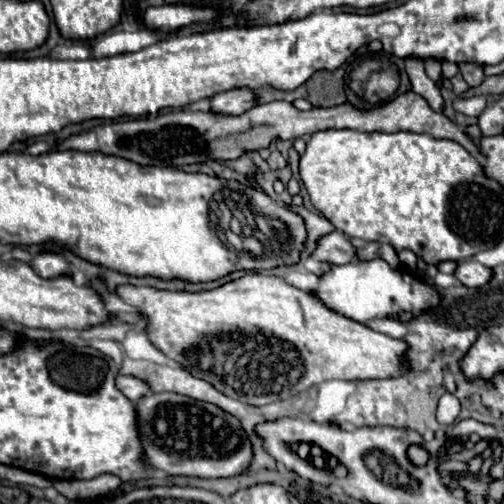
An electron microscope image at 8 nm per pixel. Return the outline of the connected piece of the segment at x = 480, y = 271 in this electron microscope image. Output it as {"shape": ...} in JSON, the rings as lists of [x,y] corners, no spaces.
{"shape":[[[467,260],[467,262],[459,262],[457,270],[455,270],[455,278],[469,286],[469,288],[479,288],[483,284],[487,284],[487,280],[491,280],[491,268],[483,266],[477,260]]]}

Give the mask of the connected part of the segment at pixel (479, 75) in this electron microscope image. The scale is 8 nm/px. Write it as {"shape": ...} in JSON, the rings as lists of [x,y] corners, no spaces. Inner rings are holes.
{"shape":[[[459,64],[459,72],[469,86],[479,86],[485,78],[483,66],[479,66],[479,64]]]}

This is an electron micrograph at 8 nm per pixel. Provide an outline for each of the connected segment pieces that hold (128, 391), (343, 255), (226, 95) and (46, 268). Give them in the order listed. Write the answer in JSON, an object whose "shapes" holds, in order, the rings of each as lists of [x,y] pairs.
{"shapes":[[[[117,376],[115,378],[115,386],[123,392],[123,396],[127,396],[131,402],[137,402],[143,394],[149,392],[149,388],[137,380],[137,378],[131,378],[131,376]]],[[[333,230],[331,234],[327,234],[319,240],[319,246],[313,252],[313,258],[321,260],[321,262],[329,262],[329,264],[349,264],[349,262],[357,260],[355,246],[339,230]]],[[[235,88],[235,90],[215,94],[209,102],[211,102],[211,112],[213,114],[239,116],[255,104],[255,94],[249,88]]],[[[41,252],[41,254],[33,256],[31,268],[35,268],[35,272],[39,272],[39,276],[43,276],[43,278],[55,278],[55,276],[69,274],[67,260],[55,252]]]]}

